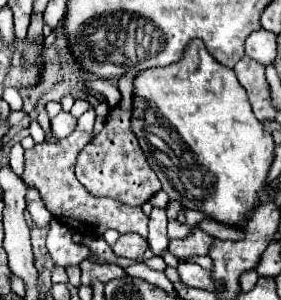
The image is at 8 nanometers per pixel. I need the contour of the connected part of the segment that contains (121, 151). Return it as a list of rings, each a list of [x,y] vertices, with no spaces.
[[[124,73],[118,79],[118,89],[122,93],[122,101],[108,113],[100,135],[90,145],[86,145],[84,151],[78,155],[76,177],[96,197],[110,197],[110,199],[118,199],[126,205],[140,207],[154,193],[160,191],[160,183],[158,183],[158,177],[154,175],[154,171],[150,169],[146,157],[142,155],[138,139],[134,137],[132,127],[130,127],[132,97],[134,97],[132,81],[136,75],[138,73]]]

